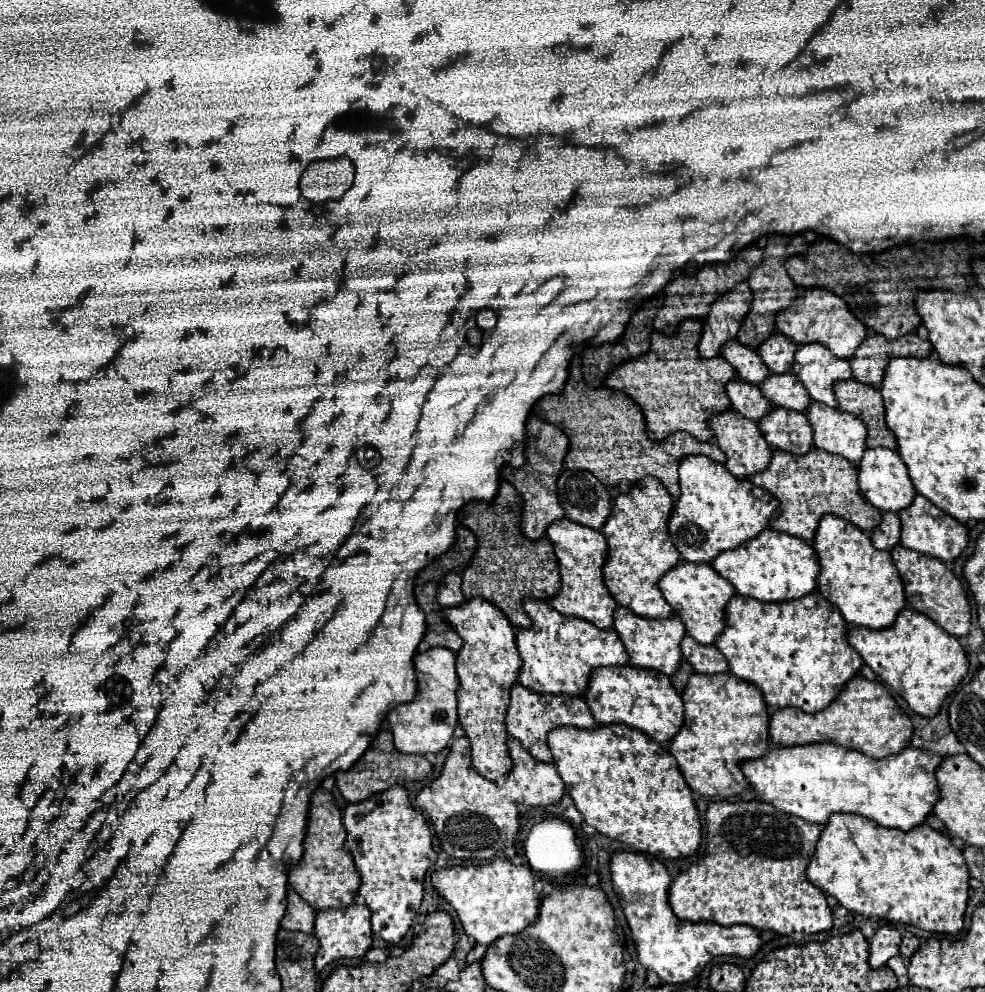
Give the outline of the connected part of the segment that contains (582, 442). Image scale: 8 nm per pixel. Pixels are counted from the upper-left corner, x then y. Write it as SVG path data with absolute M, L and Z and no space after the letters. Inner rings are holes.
M576 360L572 362L570 380L566 382L564 394L542 398L532 414L554 426L560 426L564 434L568 434L570 452L564 460L564 466L570 470L588 470L604 486L618 486L620 482L634 484L646 476L656 476L668 488L670 496L678 500L678 466L682 462L680 458L706 454L714 462L726 462L726 454L718 448L716 442L700 442L686 432L676 432L664 442L652 442L644 430L642 408L636 408L636 402L624 392L618 394L610 388L590 388L584 380L580 380L580 362L576 366Z

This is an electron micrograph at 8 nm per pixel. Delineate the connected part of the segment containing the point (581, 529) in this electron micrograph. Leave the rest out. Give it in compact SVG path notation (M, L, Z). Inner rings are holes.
M568 518L556 520L548 528L548 538L552 540L556 548L556 556L560 562L560 574L562 574L562 590L556 594L550 604L564 616L584 618L592 622L600 630L614 628L614 608L618 606L614 598L610 596L606 584L604 584L604 560L608 556L608 544L602 532L590 530L586 526L578 526L576 522L570 522Z

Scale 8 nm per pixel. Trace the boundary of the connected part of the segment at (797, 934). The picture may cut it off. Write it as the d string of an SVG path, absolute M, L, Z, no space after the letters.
M712 802L706 810L706 850L686 872L682 872L670 886L670 906L680 920L688 922L716 922L716 924L748 924L760 930L772 930L796 942L810 934L832 928L832 910L826 896L806 878L806 866L814 856L820 826L810 824L798 816L784 814L768 802Z

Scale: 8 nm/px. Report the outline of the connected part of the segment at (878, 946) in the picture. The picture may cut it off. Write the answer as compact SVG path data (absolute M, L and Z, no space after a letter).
M894 926L878 928L874 938L870 940L870 958L868 958L870 968L874 968L874 970L882 968L882 966L886 966L886 962L892 956L898 956L900 942L902 942L902 934Z

